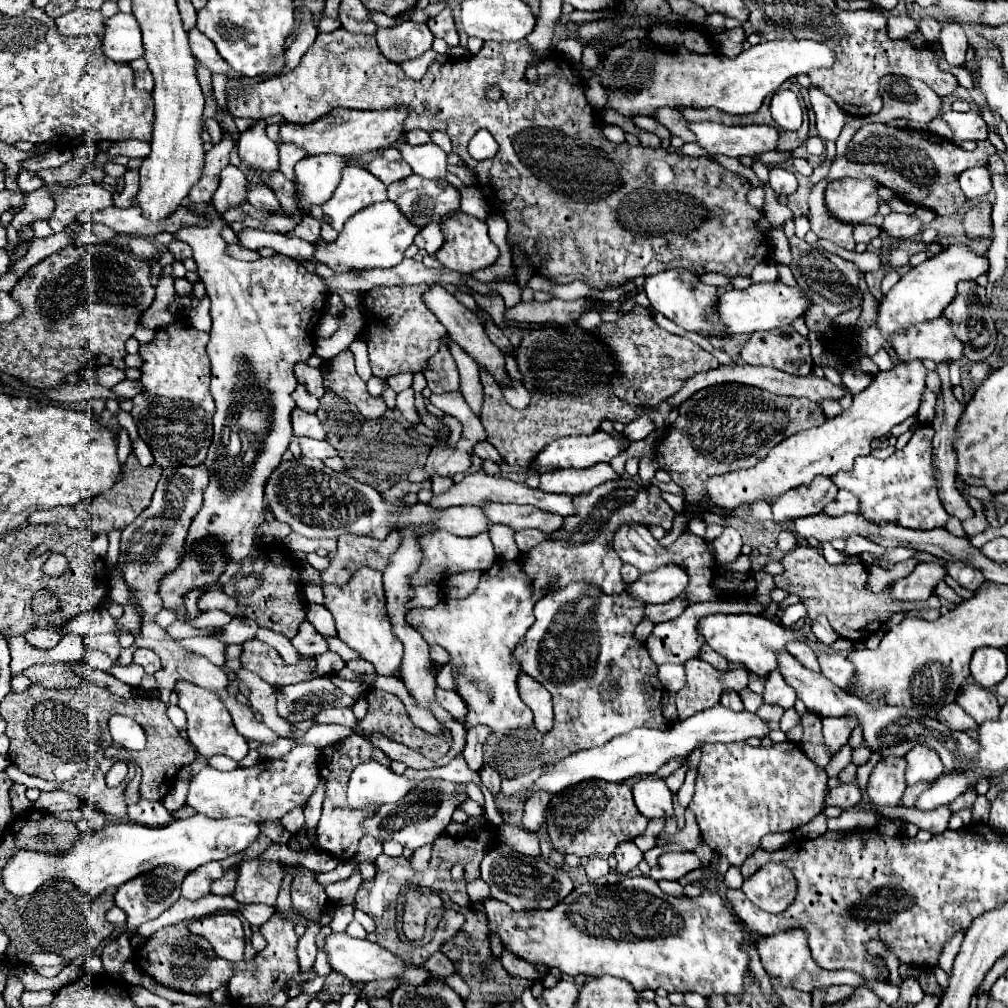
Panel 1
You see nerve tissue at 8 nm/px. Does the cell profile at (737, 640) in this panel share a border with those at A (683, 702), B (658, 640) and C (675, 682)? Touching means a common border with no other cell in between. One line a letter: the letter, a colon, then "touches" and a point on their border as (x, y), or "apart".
A: touches (744, 667)
B: touches (720, 613)
C: apart

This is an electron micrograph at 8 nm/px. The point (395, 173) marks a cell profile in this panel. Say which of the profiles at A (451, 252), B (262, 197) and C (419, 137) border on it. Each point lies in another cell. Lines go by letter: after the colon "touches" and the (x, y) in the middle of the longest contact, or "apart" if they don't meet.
A: apart
B: apart
C: apart

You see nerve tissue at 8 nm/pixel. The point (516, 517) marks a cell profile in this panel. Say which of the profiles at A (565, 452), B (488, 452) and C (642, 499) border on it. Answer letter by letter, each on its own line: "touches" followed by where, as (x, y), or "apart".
A: apart
B: apart
C: touches (559, 528)

